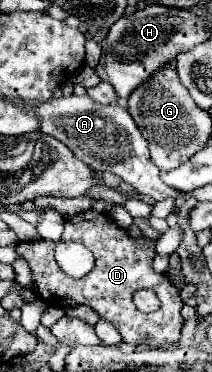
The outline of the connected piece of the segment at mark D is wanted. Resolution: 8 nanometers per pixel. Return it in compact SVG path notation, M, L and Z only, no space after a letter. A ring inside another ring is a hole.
M82 211L64 219L64 233L62 241L80 241L94 253L94 269L84 275L82 279L68 277L54 259L54 241L40 239L40 241L20 241L16 251L24 257L32 269L34 287L40 299L54 307L74 307L76 303L92 307L102 319L108 319L122 335L122 339L130 345L148 345L148 347L166 347L174 345L180 339L182 329L182 315L180 307L182 301L178 297L178 289L170 283L168 275L154 273L152 259L154 259L154 243L148 249L136 245L132 235L118 227L106 213L98 211ZM136 289L154 289L162 307L154 313L142 313L132 303L132 293Z

